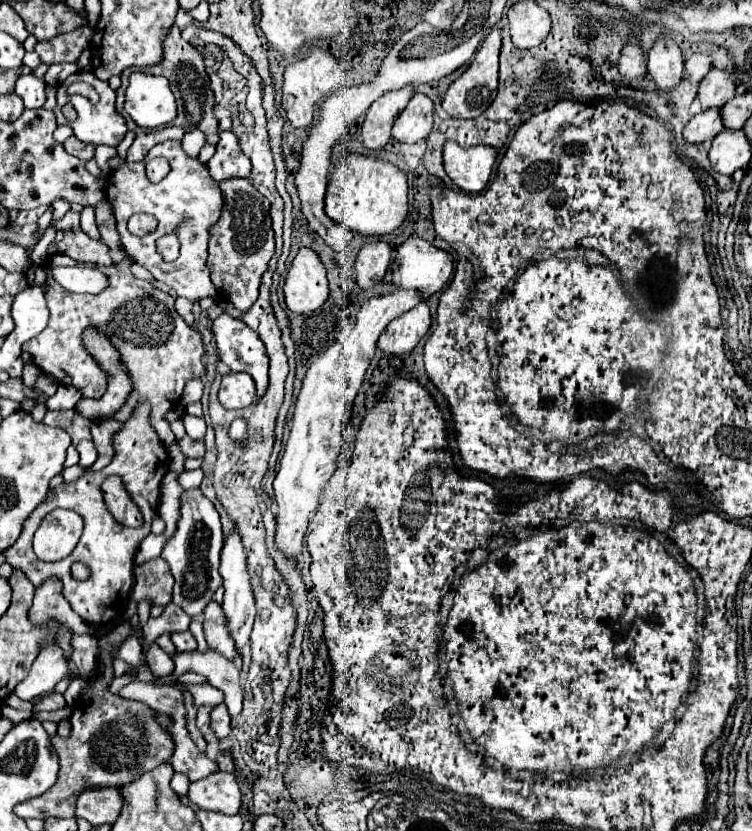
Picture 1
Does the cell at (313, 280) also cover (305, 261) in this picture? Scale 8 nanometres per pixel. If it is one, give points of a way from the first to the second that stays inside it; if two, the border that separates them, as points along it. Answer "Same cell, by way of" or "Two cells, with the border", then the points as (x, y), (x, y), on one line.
Same cell, by way of (311, 270)

